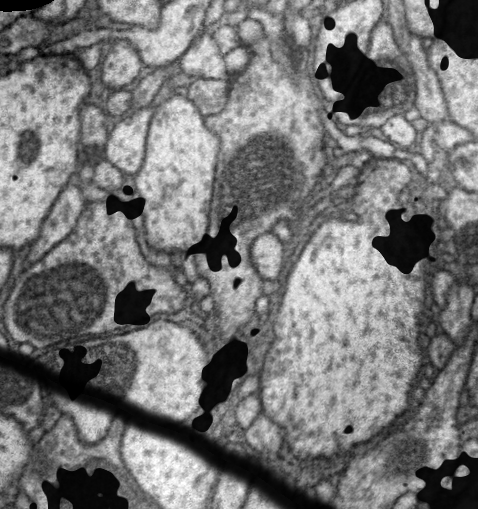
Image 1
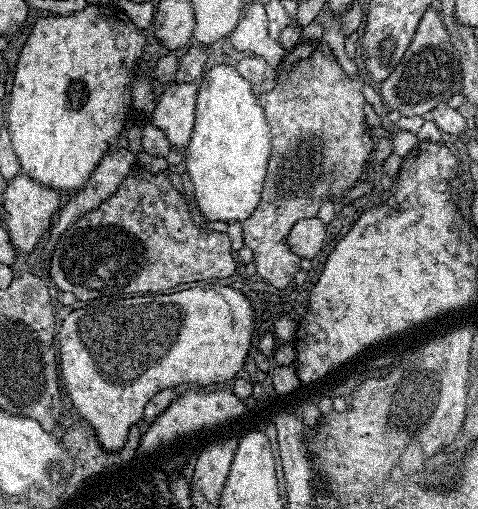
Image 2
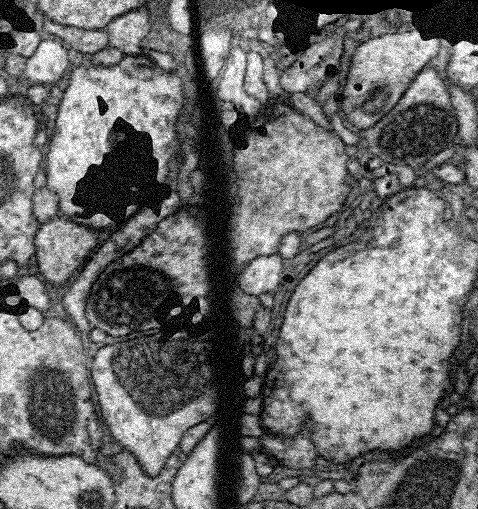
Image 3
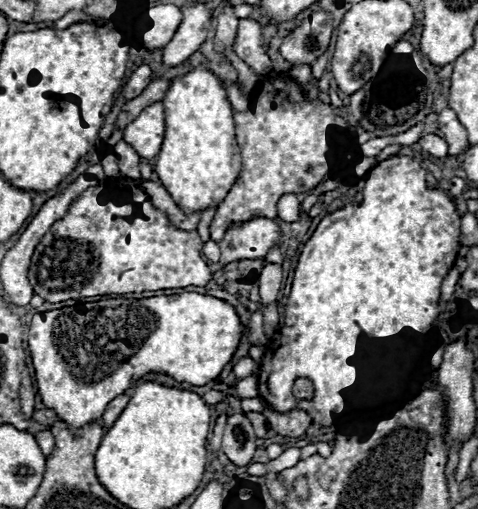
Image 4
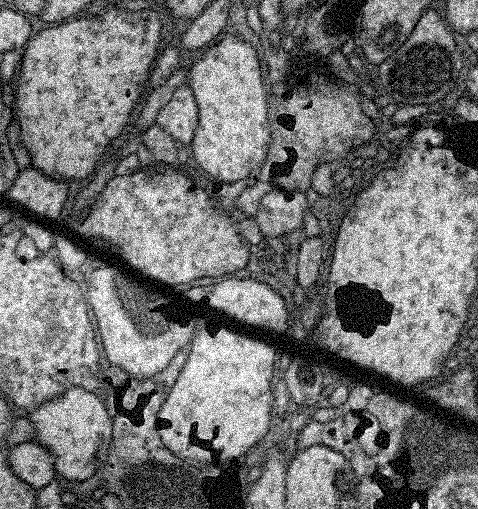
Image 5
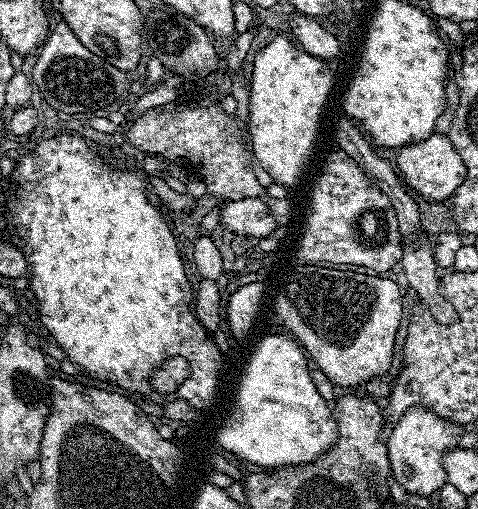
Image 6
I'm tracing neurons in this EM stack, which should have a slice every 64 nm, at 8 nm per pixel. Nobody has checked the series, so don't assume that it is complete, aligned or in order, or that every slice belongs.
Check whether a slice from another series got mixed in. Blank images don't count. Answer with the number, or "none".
none

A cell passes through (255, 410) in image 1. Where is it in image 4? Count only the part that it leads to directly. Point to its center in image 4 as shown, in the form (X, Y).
(248, 389)

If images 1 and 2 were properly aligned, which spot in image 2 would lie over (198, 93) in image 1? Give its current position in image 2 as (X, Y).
(248, 67)

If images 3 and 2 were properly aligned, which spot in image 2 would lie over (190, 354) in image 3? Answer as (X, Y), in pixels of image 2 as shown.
(154, 320)

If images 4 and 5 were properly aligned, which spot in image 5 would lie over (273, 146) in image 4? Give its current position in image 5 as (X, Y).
(306, 120)

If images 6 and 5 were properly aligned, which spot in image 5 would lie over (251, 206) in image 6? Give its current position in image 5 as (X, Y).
(270, 198)

